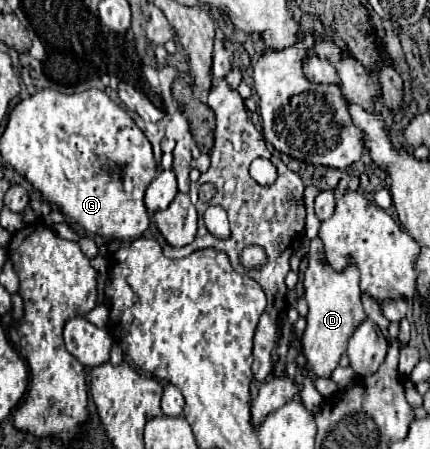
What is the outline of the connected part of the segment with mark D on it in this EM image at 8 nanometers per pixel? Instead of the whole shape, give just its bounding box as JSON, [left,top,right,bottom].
[300,240,366,378]

